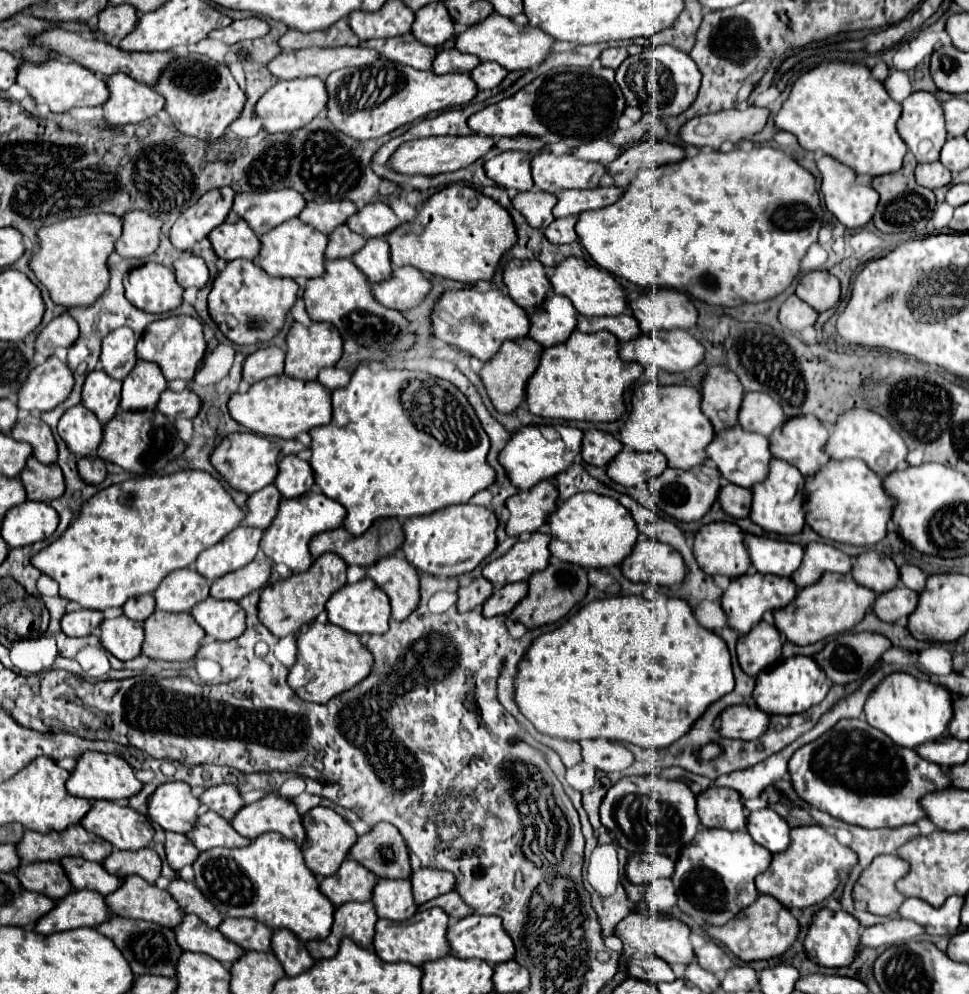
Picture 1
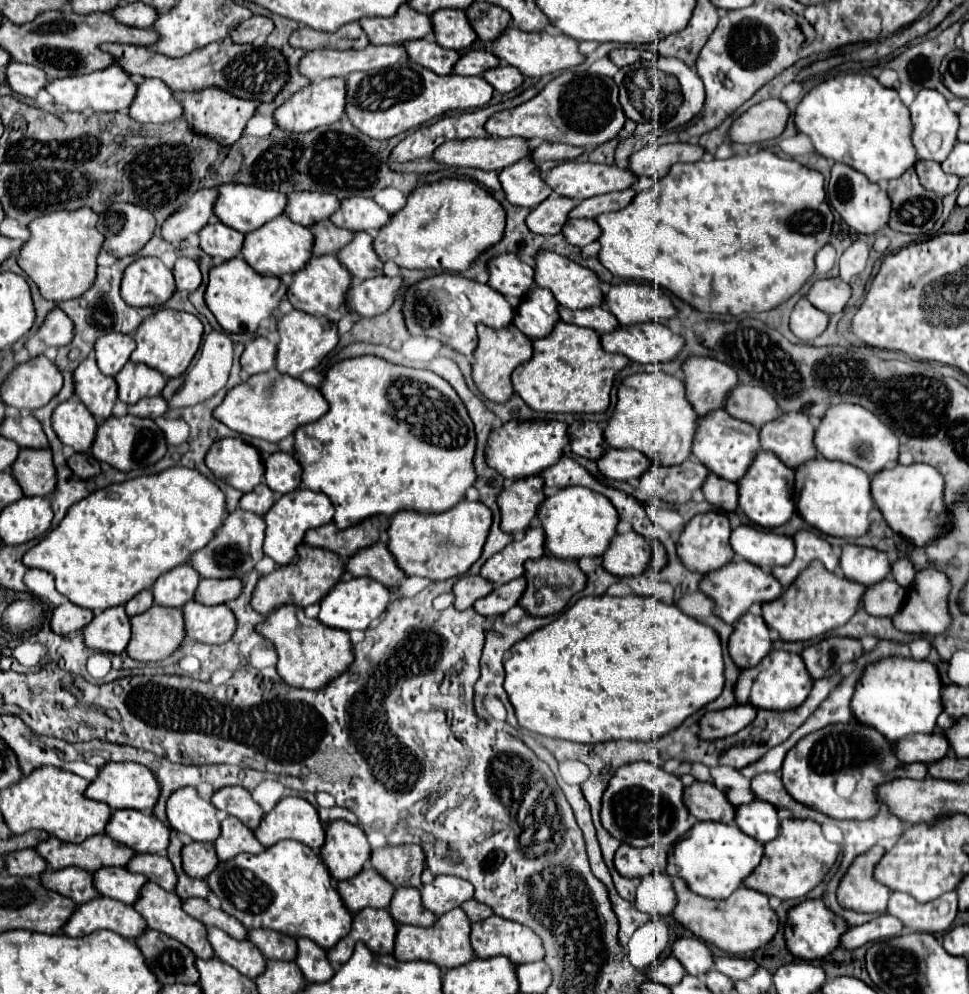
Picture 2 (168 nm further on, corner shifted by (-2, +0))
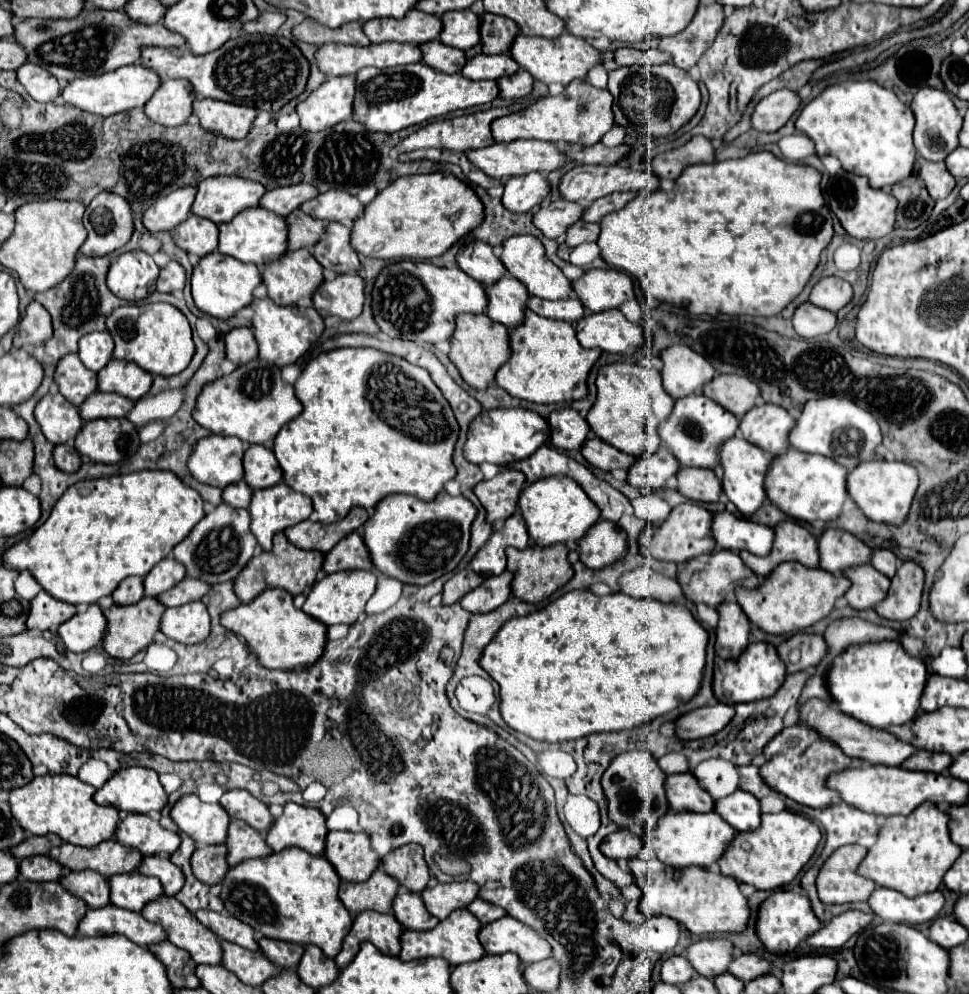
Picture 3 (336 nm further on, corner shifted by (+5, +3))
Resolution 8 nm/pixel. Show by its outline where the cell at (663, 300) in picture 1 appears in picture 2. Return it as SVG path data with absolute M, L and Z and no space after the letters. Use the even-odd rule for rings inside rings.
M622 283L610 287L606 293L606 307L616 315L620 325L642 325L678 315L670 297L658 293L648 283Z

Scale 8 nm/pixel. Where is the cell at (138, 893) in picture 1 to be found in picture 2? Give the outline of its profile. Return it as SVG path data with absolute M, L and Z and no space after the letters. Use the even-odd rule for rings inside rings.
M148 881L148 883L142 885L140 895L138 895L136 903L134 903L134 909L144 917L144 921L148 923L150 929L162 931L162 933L166 933L168 937L178 939L178 941L184 943L190 951L194 951L196 957L200 957L200 959L210 959L210 957L214 957L214 953L212 953L212 949L210 949L210 943L206 941L206 927L204 927L200 921L196 921L194 917L190 917L188 913L182 911L182 899L178 899L174 893L164 891L164 889L158 887L156 883Z

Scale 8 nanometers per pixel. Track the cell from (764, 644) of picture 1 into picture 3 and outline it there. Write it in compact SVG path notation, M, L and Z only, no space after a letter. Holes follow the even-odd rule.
M725 600L717 606L719 622L715 628L715 652L721 658L735 658L749 644L749 620L741 606L733 600Z

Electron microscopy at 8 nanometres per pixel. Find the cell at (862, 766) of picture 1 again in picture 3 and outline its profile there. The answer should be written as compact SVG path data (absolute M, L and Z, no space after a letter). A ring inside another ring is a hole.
M799 724L783 728L781 734L771 738L771 742L767 742L767 746L763 748L763 756L765 756L765 762L761 764L759 774L767 782L767 786L799 804L805 804L811 808L829 806L829 802L837 798L837 794L825 786L827 774L843 770L843 768L863 766L861 760L849 760L839 750L839 746L821 738L815 730L811 730L807 726L799 726Z

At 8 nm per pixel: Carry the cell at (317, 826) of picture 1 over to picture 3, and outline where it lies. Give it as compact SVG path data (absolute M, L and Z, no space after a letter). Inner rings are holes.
M329 832L325 856L335 866L341 880L365 882L379 868L381 856L371 848L365 832Z

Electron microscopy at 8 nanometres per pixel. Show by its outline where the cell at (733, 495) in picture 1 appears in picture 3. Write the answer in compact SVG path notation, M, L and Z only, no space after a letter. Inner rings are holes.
M679 468L677 492L697 502L717 502L721 494L721 482L713 470L703 468Z

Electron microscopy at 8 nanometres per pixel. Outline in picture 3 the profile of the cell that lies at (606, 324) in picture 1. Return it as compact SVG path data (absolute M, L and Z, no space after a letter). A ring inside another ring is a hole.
M531 296L527 300L527 308L533 310L535 314L539 314L539 316L563 320L563 322L569 322L569 324L575 324L585 314L583 304L573 296L565 298L565 300L553 300L553 302Z

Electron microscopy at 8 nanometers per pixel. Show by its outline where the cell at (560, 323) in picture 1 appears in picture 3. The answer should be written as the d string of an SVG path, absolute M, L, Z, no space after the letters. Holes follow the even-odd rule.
M505 274L501 276L493 286L485 288L487 292L487 314L507 326L507 328L515 328L523 322L523 312L525 312L525 304L527 304L527 290L523 284L517 282L517 278Z

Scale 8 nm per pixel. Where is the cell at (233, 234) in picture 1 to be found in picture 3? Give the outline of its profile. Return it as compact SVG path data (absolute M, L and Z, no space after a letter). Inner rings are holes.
M189 214L189 218L173 228L173 240L175 244L195 256L205 256L213 250L217 250L217 224L211 220L199 218L195 214Z

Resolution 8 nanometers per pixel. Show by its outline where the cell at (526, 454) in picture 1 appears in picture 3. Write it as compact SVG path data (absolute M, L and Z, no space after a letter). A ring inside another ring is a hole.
M525 408L483 410L469 424L467 442L463 446L463 456L473 464L491 462L491 464L497 464L497 466L505 466L509 462L529 458L547 440L549 440L547 420L541 418L537 412L531 412L531 410L525 410Z

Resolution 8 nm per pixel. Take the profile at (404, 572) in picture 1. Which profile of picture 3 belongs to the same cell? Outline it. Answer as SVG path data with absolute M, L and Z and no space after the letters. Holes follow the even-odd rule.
M355 530L353 534L347 534L333 550L325 554L323 562L323 572L333 574L339 570L349 570L349 568L361 568L361 570L371 570L373 564L369 560L369 552L363 544L361 530Z

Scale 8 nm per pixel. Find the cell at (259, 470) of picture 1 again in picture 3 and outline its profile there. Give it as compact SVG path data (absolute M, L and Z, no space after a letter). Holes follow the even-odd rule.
M209 434L195 444L187 466L195 480L209 486L225 488L231 482L243 480L241 460L241 440Z

